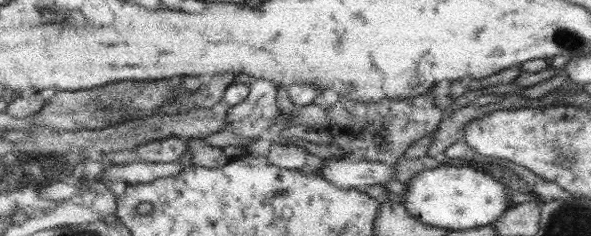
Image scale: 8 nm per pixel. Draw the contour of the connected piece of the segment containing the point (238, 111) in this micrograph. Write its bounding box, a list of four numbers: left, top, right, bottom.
[221,79,281,139]

